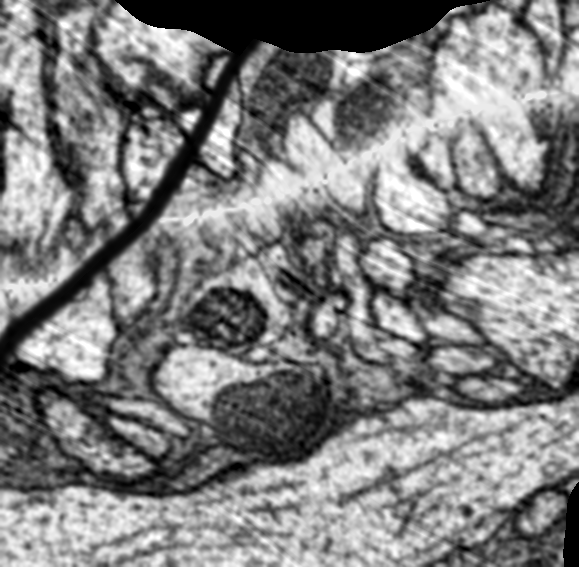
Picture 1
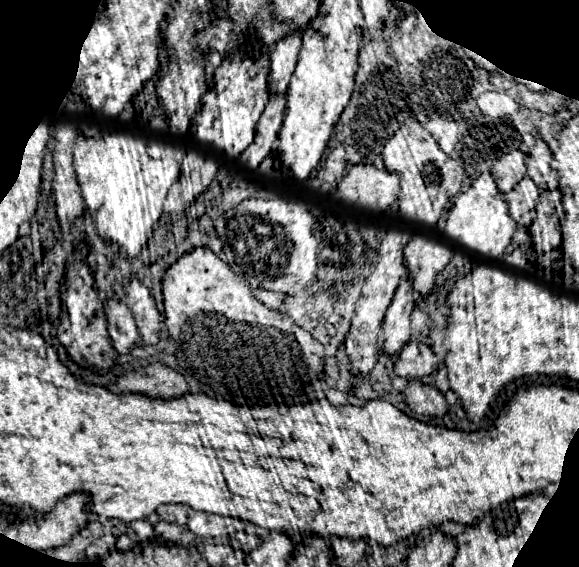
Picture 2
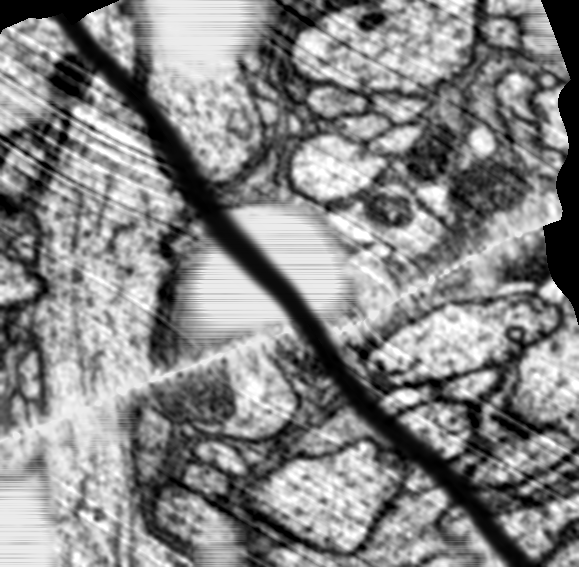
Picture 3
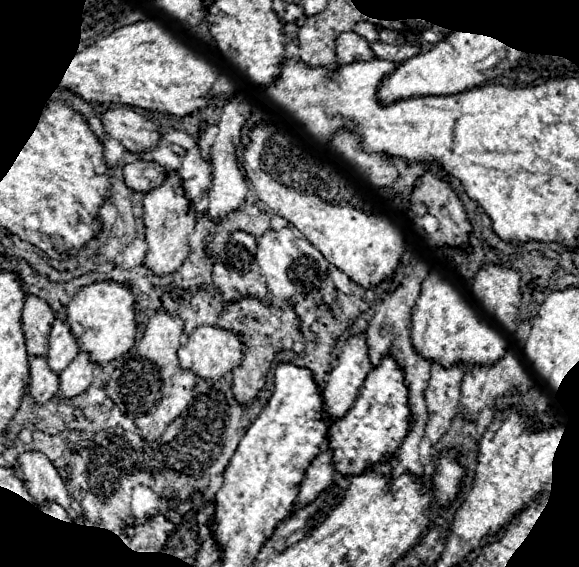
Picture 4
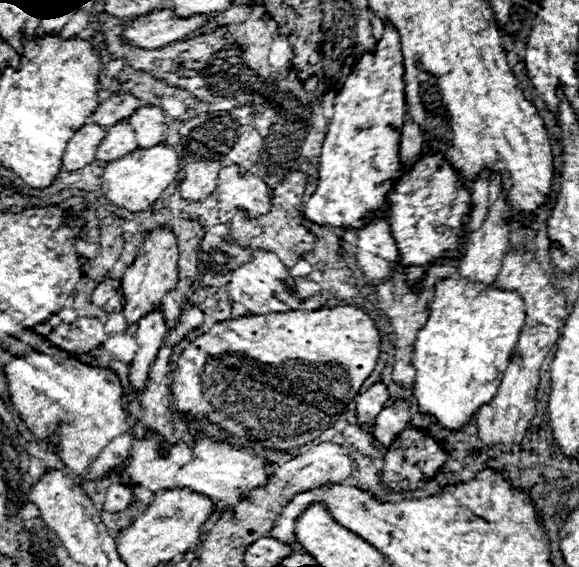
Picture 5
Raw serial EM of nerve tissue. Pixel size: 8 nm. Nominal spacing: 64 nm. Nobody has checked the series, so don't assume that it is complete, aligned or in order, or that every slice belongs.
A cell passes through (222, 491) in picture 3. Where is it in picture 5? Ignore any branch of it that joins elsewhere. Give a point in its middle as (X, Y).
(395, 419)

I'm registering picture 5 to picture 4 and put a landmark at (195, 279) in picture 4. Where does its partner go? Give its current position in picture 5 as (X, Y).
(199, 223)

